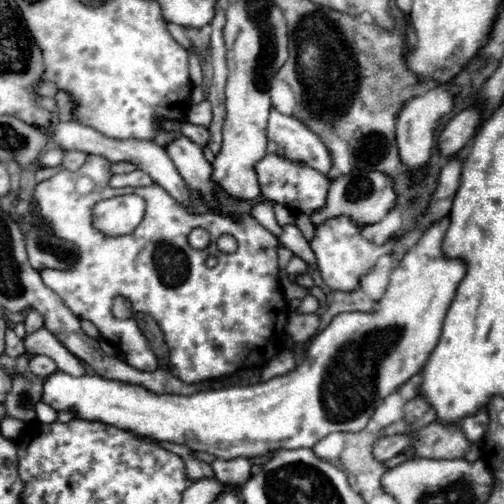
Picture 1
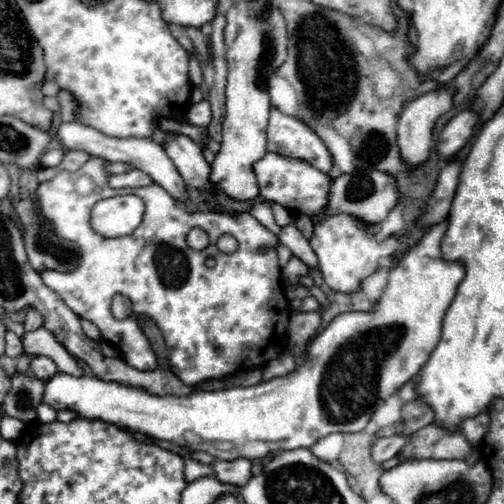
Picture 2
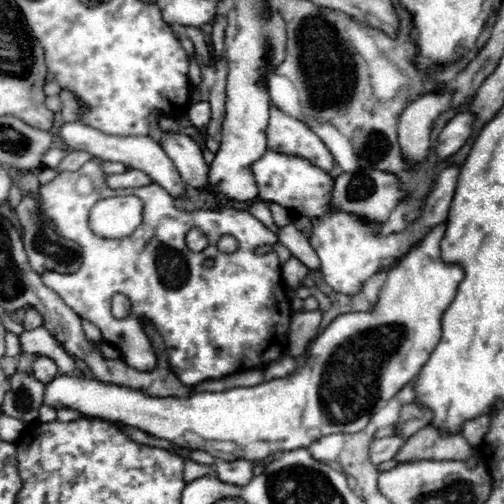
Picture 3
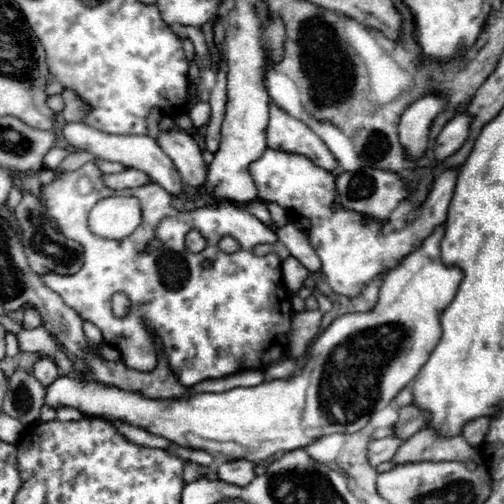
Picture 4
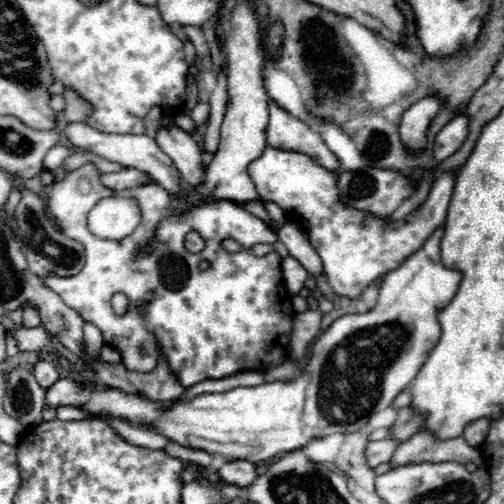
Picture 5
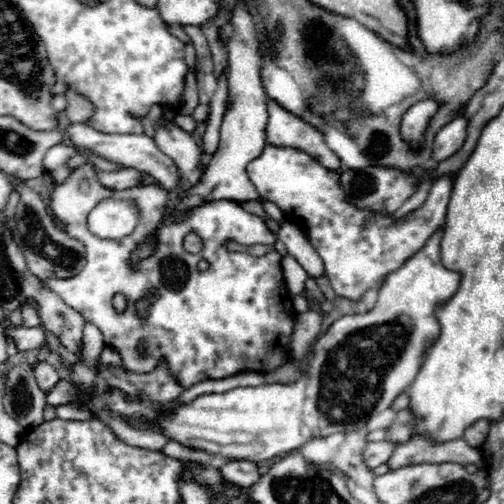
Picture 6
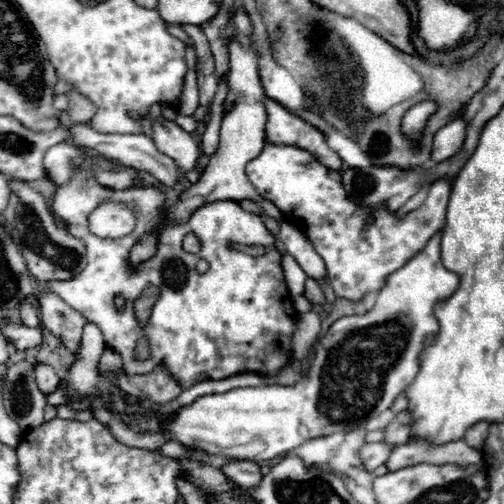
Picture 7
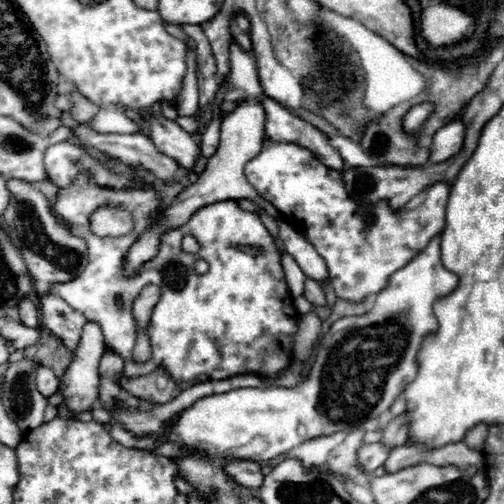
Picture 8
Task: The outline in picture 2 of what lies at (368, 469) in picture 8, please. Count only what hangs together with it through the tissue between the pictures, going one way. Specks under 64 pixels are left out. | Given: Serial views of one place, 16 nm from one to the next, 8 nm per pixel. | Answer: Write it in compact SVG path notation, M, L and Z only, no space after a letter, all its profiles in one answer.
M396 434L396 436L388 436L388 438L378 438L378 440L372 444L372 450L370 450L372 460L374 460L376 464L382 464L382 462L394 458L406 442L408 442L408 438L398 436L398 434Z

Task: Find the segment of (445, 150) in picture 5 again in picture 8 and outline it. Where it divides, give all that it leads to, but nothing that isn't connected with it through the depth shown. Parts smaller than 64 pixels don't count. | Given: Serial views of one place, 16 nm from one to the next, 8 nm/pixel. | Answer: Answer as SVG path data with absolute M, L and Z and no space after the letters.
M454 120L440 128L440 132L436 132L430 148L430 160L444 162L452 158L456 152L460 152L462 144L464 144L464 124L460 120Z

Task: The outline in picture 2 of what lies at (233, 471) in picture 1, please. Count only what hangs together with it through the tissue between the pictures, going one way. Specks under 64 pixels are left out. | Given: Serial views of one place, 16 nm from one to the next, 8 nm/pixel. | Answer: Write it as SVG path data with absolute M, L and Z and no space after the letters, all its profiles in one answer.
M236 458L232 462L222 460L214 464L214 472L220 482L244 486L252 478L252 462L246 458Z

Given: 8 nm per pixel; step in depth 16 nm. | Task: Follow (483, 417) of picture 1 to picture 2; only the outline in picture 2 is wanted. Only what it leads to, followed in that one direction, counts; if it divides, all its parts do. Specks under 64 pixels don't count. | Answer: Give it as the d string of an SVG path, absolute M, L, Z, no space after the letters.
M480 414L476 418L468 418L462 424L462 434L466 436L466 440L472 446L478 446L486 432L488 432L488 414Z

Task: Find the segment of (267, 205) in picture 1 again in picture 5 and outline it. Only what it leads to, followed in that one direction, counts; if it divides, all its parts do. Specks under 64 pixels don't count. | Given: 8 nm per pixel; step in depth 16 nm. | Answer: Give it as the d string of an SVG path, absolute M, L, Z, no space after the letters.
M250 201L246 202L246 204L242 204L244 208L250 212L251 214L254 214L254 216L258 216L258 218L262 218L262 220L270 220L270 216L268 216L268 212L264 210L264 204L261 201Z

